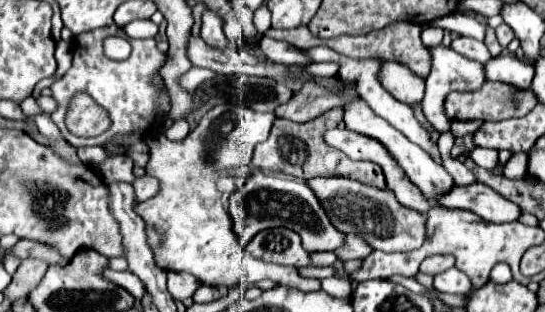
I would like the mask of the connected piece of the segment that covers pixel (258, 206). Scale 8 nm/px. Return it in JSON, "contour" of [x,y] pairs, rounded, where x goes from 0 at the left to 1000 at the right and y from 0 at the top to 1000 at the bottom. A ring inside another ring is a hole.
{"contour":[[[464,542],[453,587],[420,631],[420,689],[442,792],[450,792],[475,740],[497,728],[527,728],[549,740],[556,766],[556,792],[567,811],[611,804],[626,792],[633,766],[629,747],[615,747],[615,728],[607,728],[607,708],[600,702],[593,663],[585,663],[585,644],[578,638],[574,612],[563,599],[560,580],[494,567],[475,542]]]}

